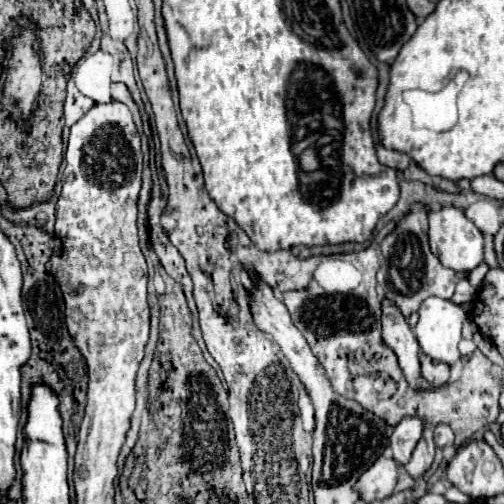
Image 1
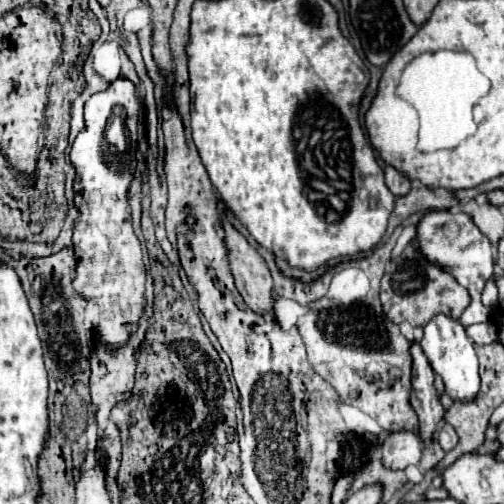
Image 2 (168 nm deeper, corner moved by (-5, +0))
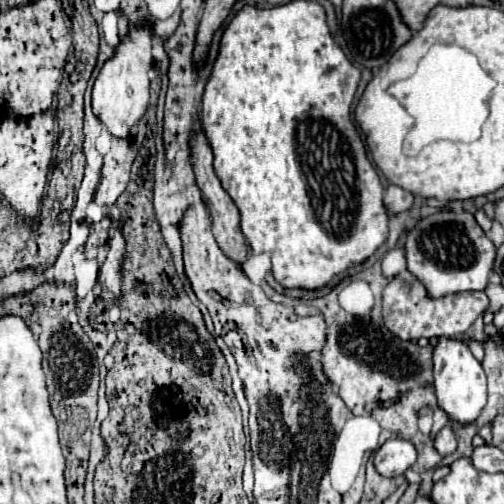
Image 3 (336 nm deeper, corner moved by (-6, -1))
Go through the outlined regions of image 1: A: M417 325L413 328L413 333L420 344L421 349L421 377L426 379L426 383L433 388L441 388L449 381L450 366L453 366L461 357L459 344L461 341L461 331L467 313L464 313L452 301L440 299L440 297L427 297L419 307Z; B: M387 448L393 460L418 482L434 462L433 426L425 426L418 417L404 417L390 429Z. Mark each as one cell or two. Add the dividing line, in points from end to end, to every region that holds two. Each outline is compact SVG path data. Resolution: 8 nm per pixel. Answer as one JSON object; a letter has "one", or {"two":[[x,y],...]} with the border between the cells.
{"A":{"two":[[421,354],[426,355],[434,362],[443,362],[449,366]]},"B":{"two":[[425,426],[416,441],[409,460],[402,465]]}}

